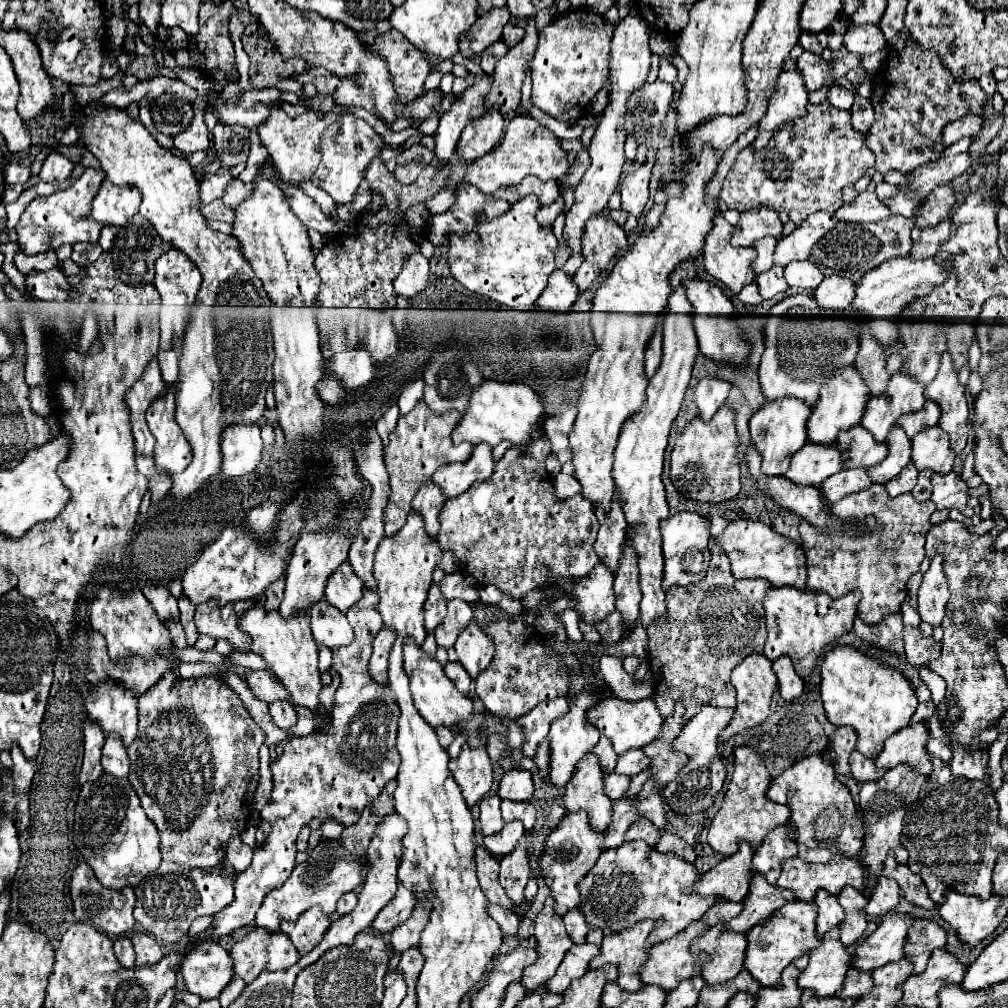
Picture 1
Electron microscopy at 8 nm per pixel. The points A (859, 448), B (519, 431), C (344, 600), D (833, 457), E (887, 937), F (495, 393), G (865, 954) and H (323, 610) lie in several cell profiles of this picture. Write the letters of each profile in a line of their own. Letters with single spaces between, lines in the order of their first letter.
A
B F
C
D
E G
H

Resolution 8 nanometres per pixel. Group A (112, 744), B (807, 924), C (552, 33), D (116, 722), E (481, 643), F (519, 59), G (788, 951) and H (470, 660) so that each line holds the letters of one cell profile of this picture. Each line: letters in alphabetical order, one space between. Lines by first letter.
A
B G
C
D
E H
F

